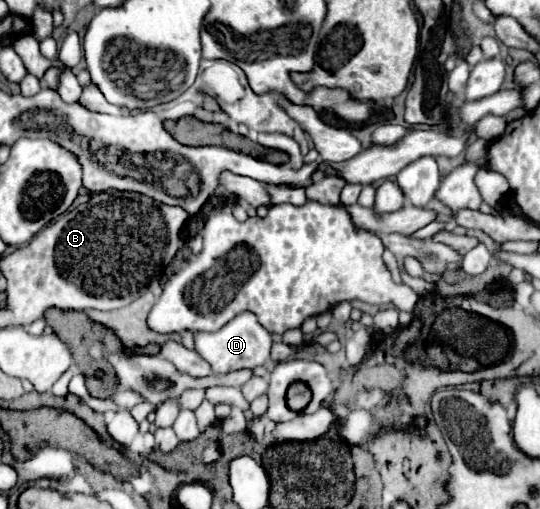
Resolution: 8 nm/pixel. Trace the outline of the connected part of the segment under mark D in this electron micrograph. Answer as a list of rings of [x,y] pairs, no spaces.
[[[253,312],[237,314],[217,332],[195,332],[193,336],[195,336],[195,352],[209,362],[215,374],[227,374],[241,368],[263,366],[269,360],[271,334],[257,322],[257,316],[253,316]]]

